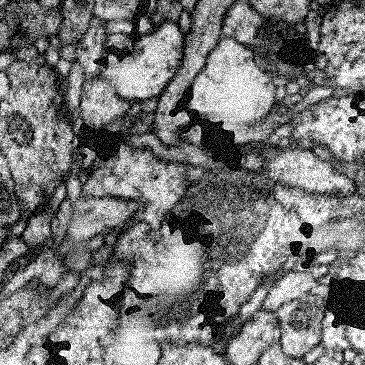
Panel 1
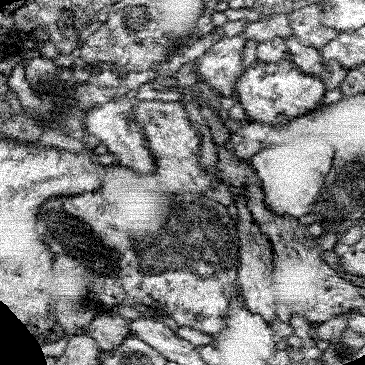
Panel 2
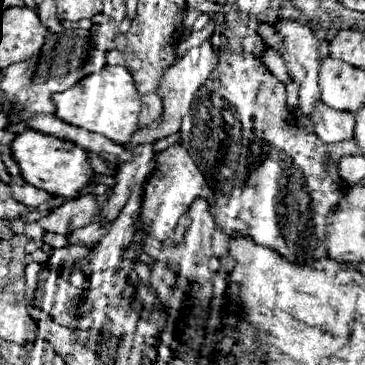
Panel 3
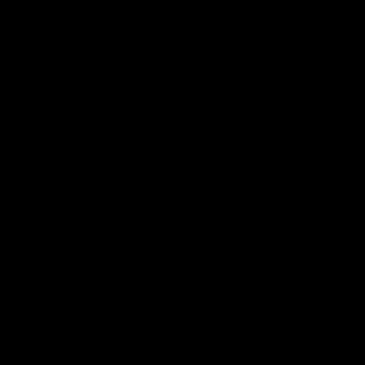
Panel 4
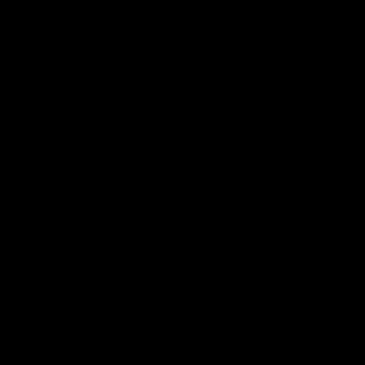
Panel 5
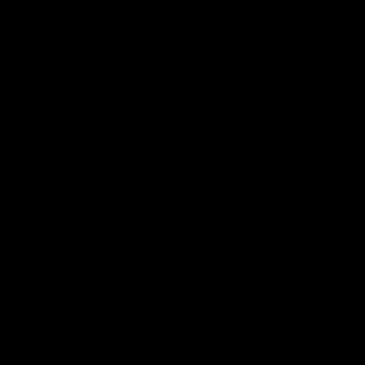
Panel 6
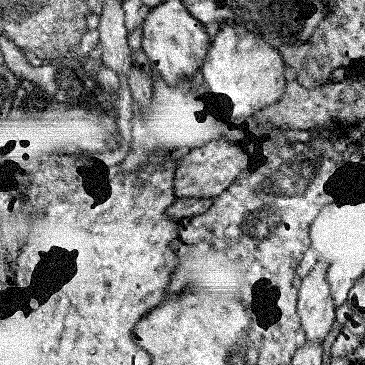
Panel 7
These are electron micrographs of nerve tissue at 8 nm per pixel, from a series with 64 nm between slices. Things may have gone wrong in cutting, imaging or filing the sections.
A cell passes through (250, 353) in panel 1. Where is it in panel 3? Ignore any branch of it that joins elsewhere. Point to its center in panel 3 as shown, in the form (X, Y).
(331, 126)

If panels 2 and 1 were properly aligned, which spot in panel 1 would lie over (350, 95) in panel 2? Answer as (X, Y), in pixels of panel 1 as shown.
(194, 1)

